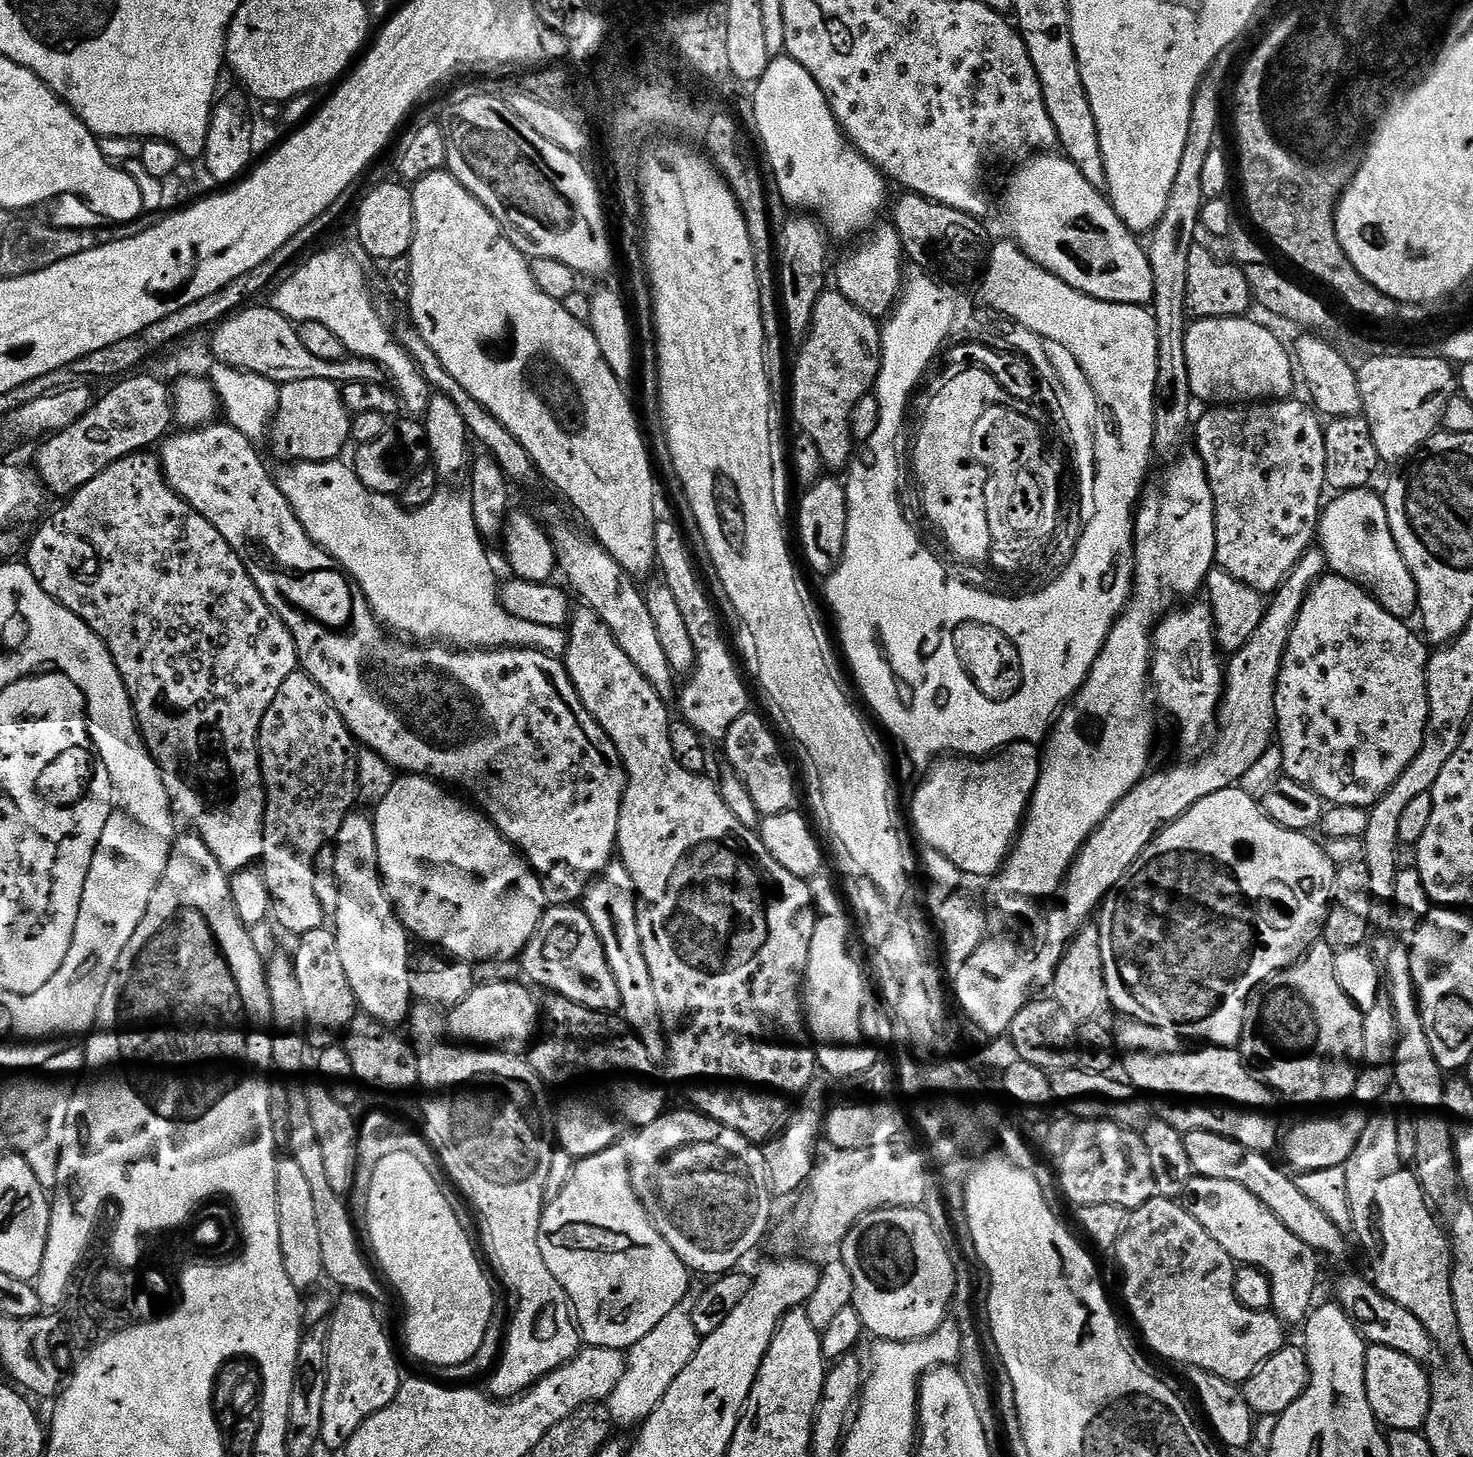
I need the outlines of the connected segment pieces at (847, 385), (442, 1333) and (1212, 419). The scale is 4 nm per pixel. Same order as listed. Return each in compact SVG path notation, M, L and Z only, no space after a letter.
M826 290L822 293L814 306L812 324L807 336L799 345L800 357L796 360L796 369L793 372L791 369L790 372L792 416L800 427L799 431L805 436L814 438L814 446L818 446L818 454L822 454L825 469L847 469L853 459L852 415L854 406L875 389L876 380L880 377L881 331L881 325L873 317L858 310L854 302L850 302L835 290Z
M390 1154L390 1158L378 1162L366 1201L368 1236L372 1239L372 1252L380 1263L379 1271L388 1275L404 1303L404 1340L408 1343L408 1352L414 1359L432 1364L433 1369L453 1368L470 1362L470 1358L478 1354L482 1338L486 1338L486 1330L494 1318L492 1311L496 1308L489 1273L482 1260L480 1265L476 1248L468 1237L469 1229L458 1222L453 1201L444 1197L440 1182L418 1158L410 1154Z
M1296 399L1252 402L1247 406L1212 406L1194 424L1194 448L1206 466L1214 494L1216 564L1262 594L1280 588L1304 553L1313 547L1325 499L1325 425L1315 407Z

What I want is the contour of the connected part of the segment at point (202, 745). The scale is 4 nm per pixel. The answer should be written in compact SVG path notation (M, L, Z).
M143 451L122 457L118 462L106 466L102 474L90 478L86 486L67 497L66 502L61 503L64 505L33 534L32 541L29 544L27 541L26 563L34 578L38 578L38 586L42 586L42 590L46 590L50 598L66 606L66 610L87 622L108 645L108 652L114 658L132 700L136 722L140 726L140 736L160 768L160 777L172 803L173 817L181 825L189 824L192 827L189 829L202 837L224 871L231 874L253 867L264 854L264 811L268 805L268 791L264 788L264 774L260 769L260 727L262 718L266 718L266 710L270 710L270 702L274 702L282 682L286 682L286 678L290 678L290 674L297 671L296 643L286 622L278 618L266 598L262 598L258 586L254 586L254 578L250 578L242 558L238 558L230 542L226 542L226 538L222 538L222 534L214 530L214 526L206 522L206 518L202 518L198 510L191 508L168 485L159 459L155 455L148 455L152 454Z

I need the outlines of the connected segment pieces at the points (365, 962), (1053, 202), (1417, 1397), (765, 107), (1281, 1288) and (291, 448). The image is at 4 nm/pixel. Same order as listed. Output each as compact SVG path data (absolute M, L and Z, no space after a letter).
M360 810L353 811L338 830L334 841L336 849L336 869L338 870L338 910L334 914L334 931L338 938L338 954L342 954L342 967L346 970L346 978L350 978L350 990L354 990L359 1011L366 1016L373 1016L380 1024L400 1026L409 1019L414 1007L412 995L412 973L408 968L408 940L410 933L398 918L392 899L384 889L380 878L378 862L378 842L376 831L372 825L371 815L363 816Z
M1036 154L1031 158L1023 161L1024 168L1020 168L1012 176L1012 181L1008 184L1008 212L1012 215L1012 228L1014 239L1020 245L1020 249L1027 254L1038 266L1042 266L1052 276L1057 276L1062 282L1066 282L1066 286L1074 286L1074 290L1078 290L1082 294L1086 294L1090 298L1098 298L1102 302L1114 302L1115 304L1138 304L1148 306L1153 303L1154 294L1154 278L1151 277L1151 264L1148 261L1148 253L1145 245L1139 244L1137 233L1130 231L1122 222L1122 218L1118 218L1118 214L1113 210L1109 197L1105 195L1101 189L1090 186L1090 182L1086 182L1086 178L1080 172L1080 167L1063 154Z
M1371 1345L1366 1354L1366 1394L1370 1398L1370 1406L1376 1419L1388 1430L1423 1429L1426 1414L1430 1410L1432 1385L1429 1373L1424 1373L1425 1365L1414 1358L1406 1358L1406 1354L1398 1354L1398 1350L1390 1350L1386 1346Z
M776 58L755 88L754 127L760 131L781 198L796 210L821 215L833 237L867 233L881 219L884 203L885 208L889 203L890 184L884 173L852 147L841 132L818 82L806 74L797 60Z
M1193 1175L1184 1191L1182 1203L1193 1218L1202 1222L1202 1230L1206 1230L1206 1234L1210 1234L1210 1238L1214 1238L1214 1242L1218 1242L1218 1246L1222 1246L1237 1265L1257 1268L1268 1276L1272 1287L1272 1308L1285 1325L1303 1325L1317 1299L1318 1253L1294 1238L1294 1234L1290 1234L1290 1230L1286 1230L1286 1226L1282 1226L1282 1222L1278 1222L1278 1218L1274 1218L1274 1214L1270 1214L1254 1194L1250 1194L1250 1190L1238 1186L1238 1182Z
M318 378L306 382L290 382L280 390L280 401L270 429L272 452L280 462L311 462L321 464L341 455L352 434L352 416L344 405L341 385Z

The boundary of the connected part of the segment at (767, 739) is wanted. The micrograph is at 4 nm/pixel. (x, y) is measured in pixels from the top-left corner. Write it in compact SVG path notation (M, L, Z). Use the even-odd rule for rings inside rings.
M755 710L744 712L742 718L738 718L734 726L730 726L722 748L728 755L728 766L743 782L761 817L782 814L795 805L792 803L796 800L796 780L792 777L792 768L788 765L775 734Z

